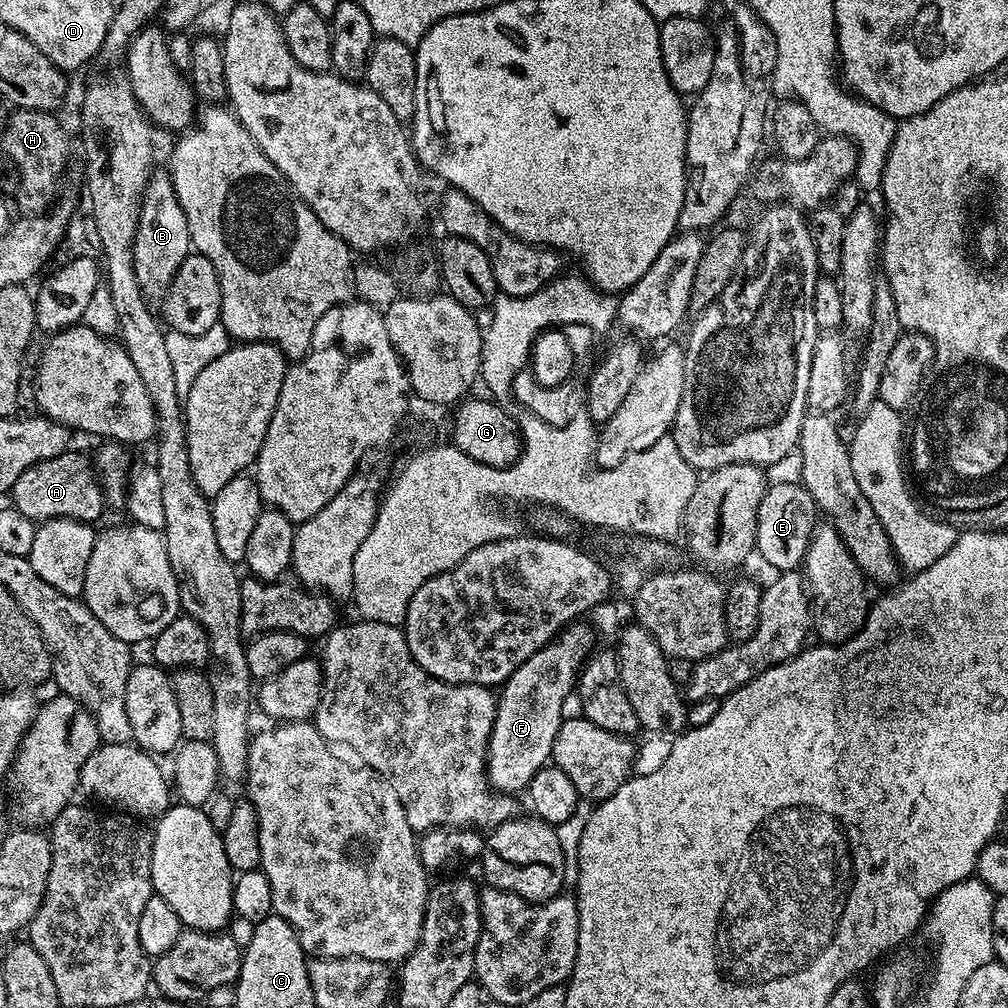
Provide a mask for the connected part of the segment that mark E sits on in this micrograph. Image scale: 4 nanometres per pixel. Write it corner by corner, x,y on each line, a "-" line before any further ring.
803,483
771,485
758,506
755,555
757,557
760,555
770,567
776,568
777,573
797,571
801,567
808,549
808,537
811,536
814,521
817,519
815,516
818,516
816,503
811,494
804,489

